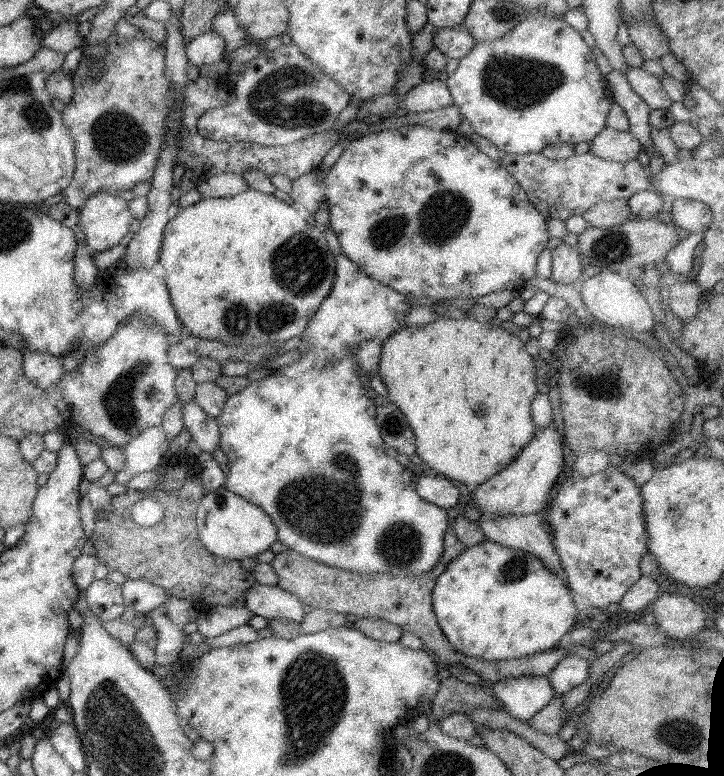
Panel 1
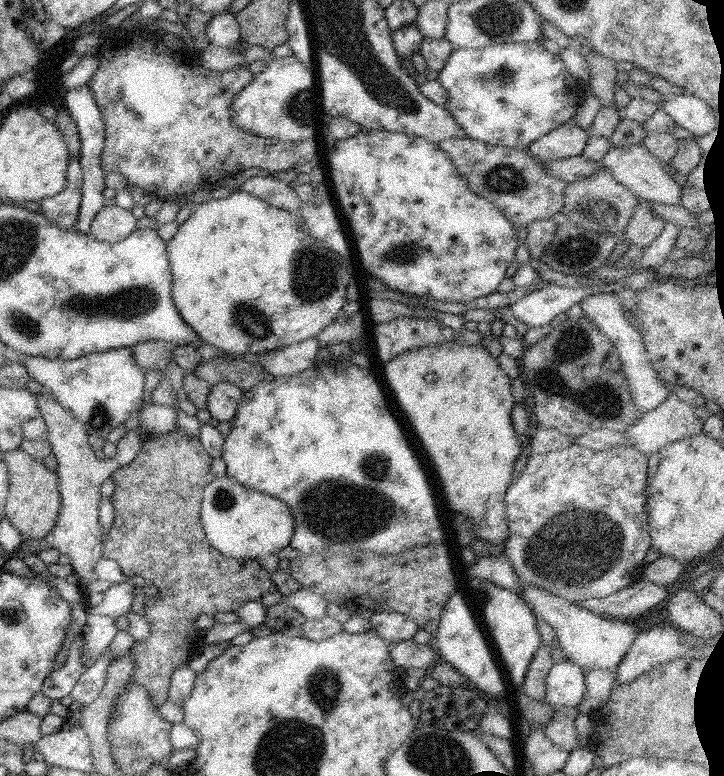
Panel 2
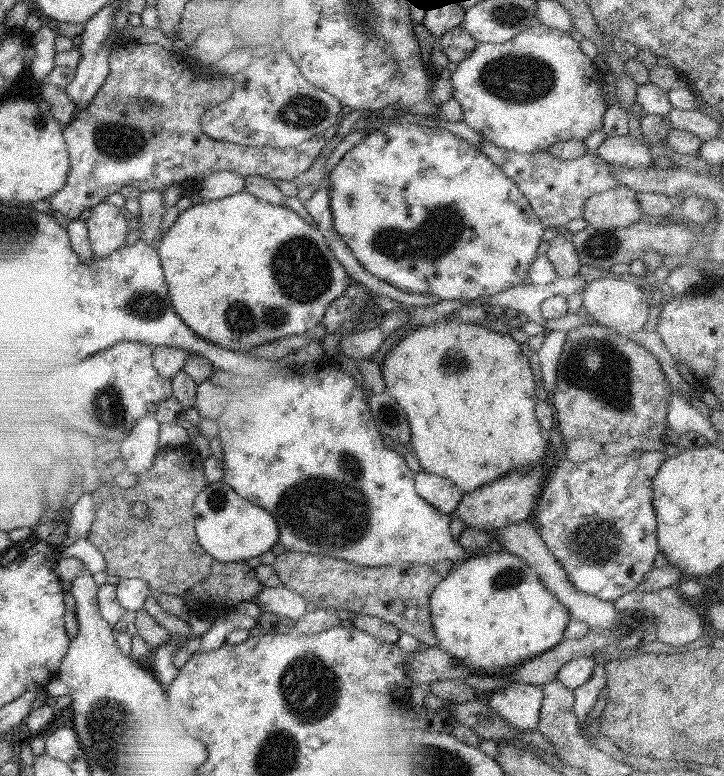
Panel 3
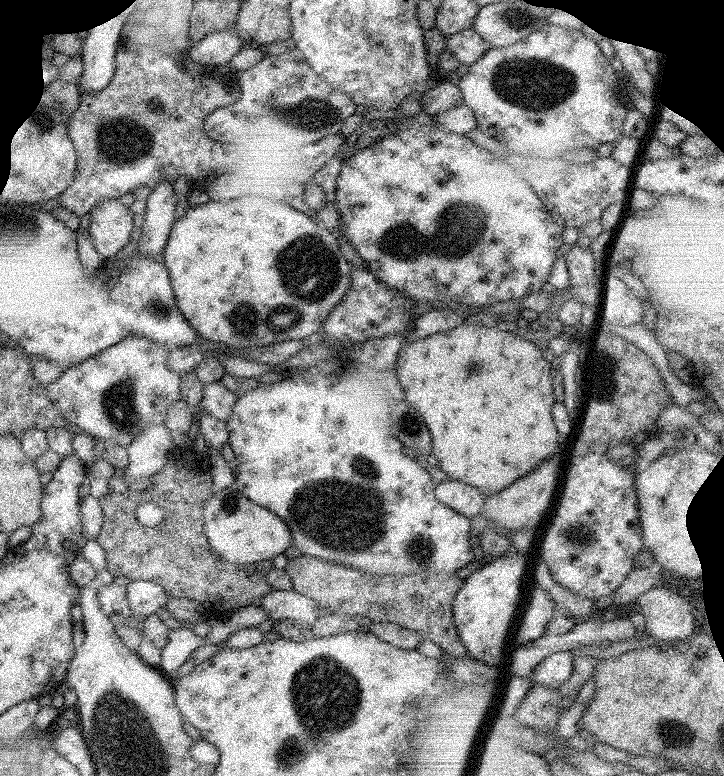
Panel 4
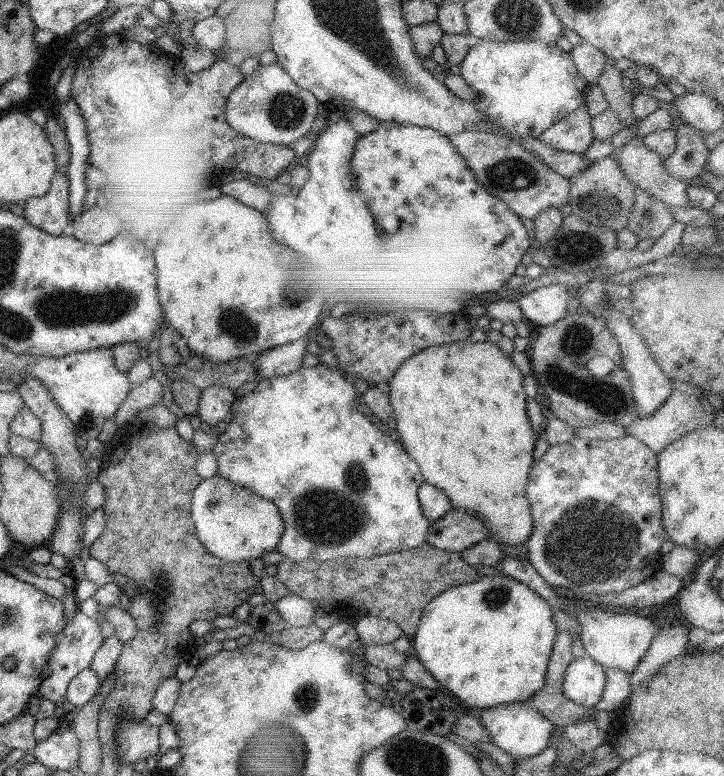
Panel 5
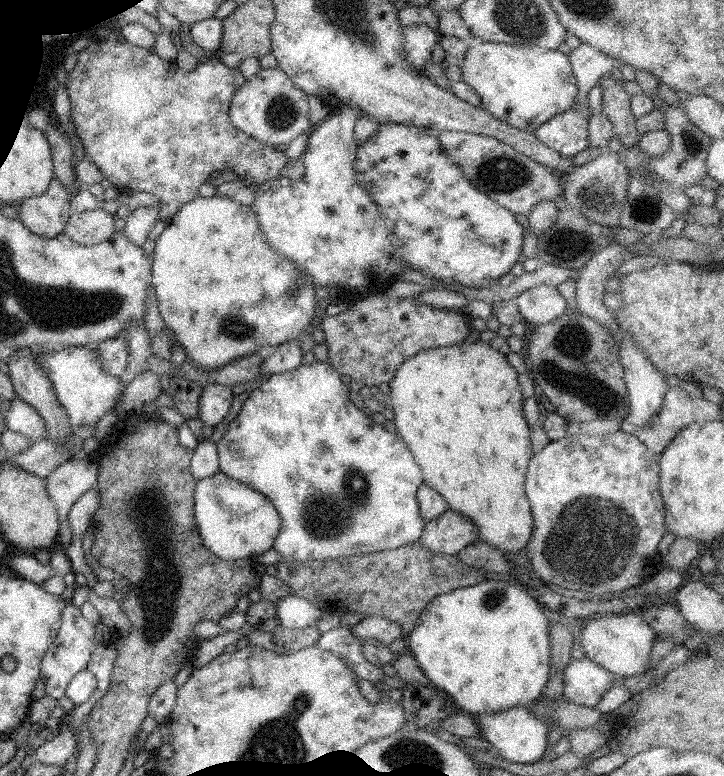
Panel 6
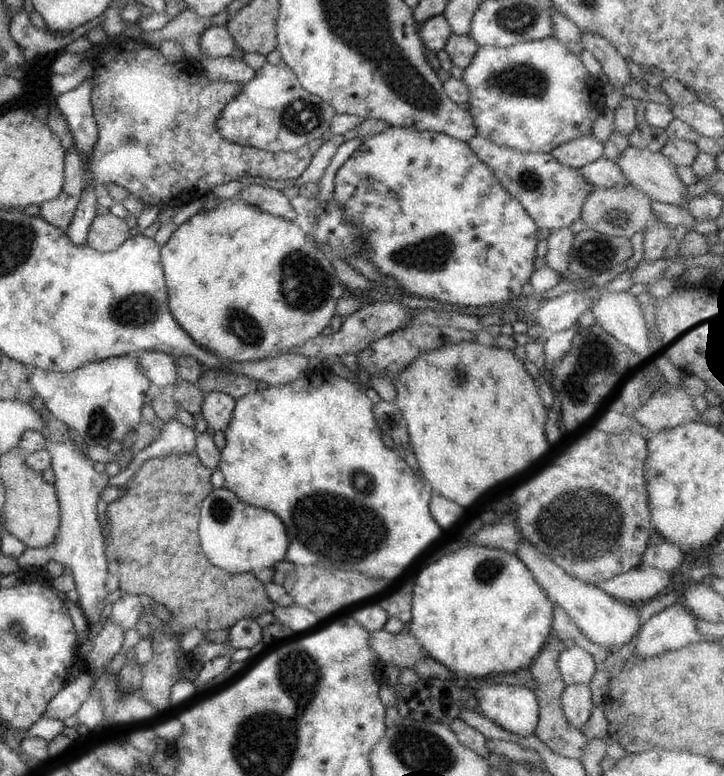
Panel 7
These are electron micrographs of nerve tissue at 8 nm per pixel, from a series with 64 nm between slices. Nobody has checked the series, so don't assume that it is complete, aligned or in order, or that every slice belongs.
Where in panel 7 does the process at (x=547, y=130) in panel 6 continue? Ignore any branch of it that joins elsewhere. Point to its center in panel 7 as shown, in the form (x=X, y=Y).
(x=578, y=154)

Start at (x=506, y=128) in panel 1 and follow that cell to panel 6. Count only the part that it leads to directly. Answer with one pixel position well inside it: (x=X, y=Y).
(x=522, y=86)

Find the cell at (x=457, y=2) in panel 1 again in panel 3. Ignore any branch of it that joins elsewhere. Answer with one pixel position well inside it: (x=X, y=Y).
(x=441, y=16)

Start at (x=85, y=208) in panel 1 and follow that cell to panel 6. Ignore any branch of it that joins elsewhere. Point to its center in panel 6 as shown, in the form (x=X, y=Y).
(x=86, y=228)

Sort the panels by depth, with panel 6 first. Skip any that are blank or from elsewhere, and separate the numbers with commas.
6, 5, 2, 7, 3, 4, 1

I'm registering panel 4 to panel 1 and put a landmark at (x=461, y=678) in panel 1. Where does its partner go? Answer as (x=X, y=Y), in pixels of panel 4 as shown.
(x=484, y=685)

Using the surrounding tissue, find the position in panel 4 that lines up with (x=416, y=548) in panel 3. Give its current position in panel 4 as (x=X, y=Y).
(x=436, y=554)

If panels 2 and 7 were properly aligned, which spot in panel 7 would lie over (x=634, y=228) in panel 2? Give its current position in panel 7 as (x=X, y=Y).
(x=644, y=232)

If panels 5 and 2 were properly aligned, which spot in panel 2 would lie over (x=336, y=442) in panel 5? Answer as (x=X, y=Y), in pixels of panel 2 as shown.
(x=353, y=437)

